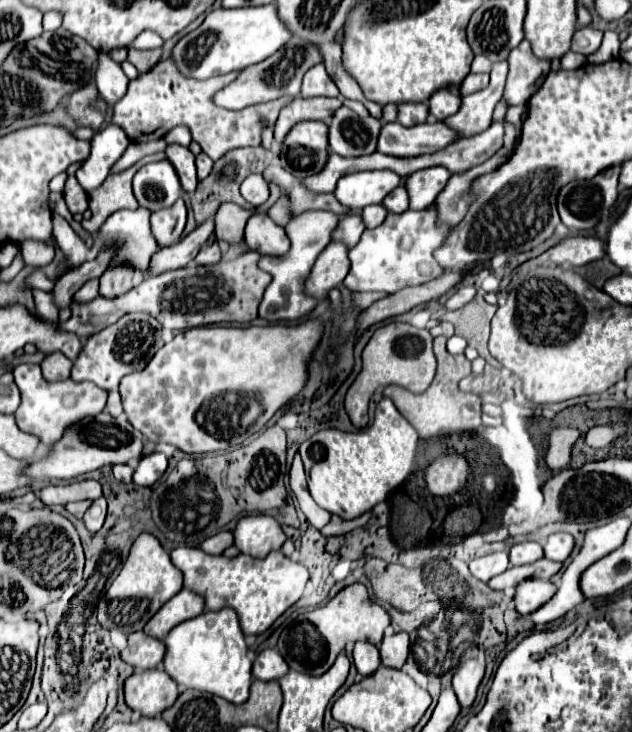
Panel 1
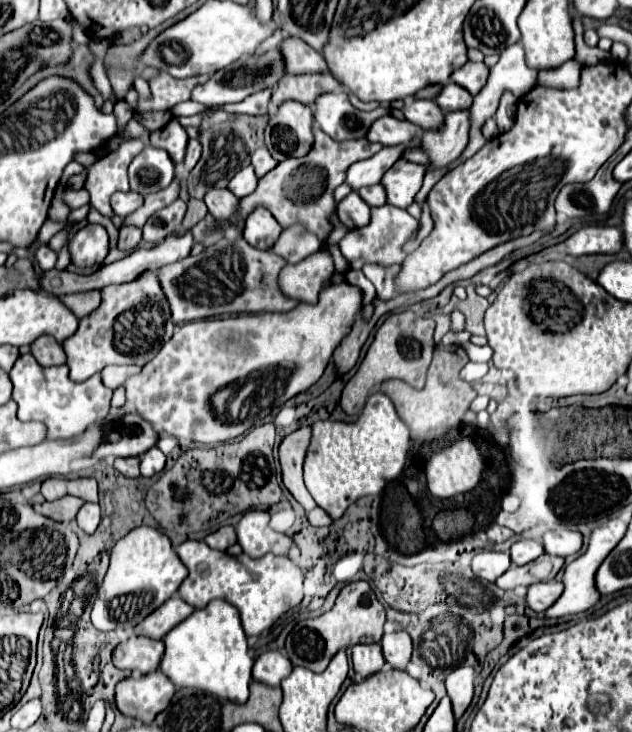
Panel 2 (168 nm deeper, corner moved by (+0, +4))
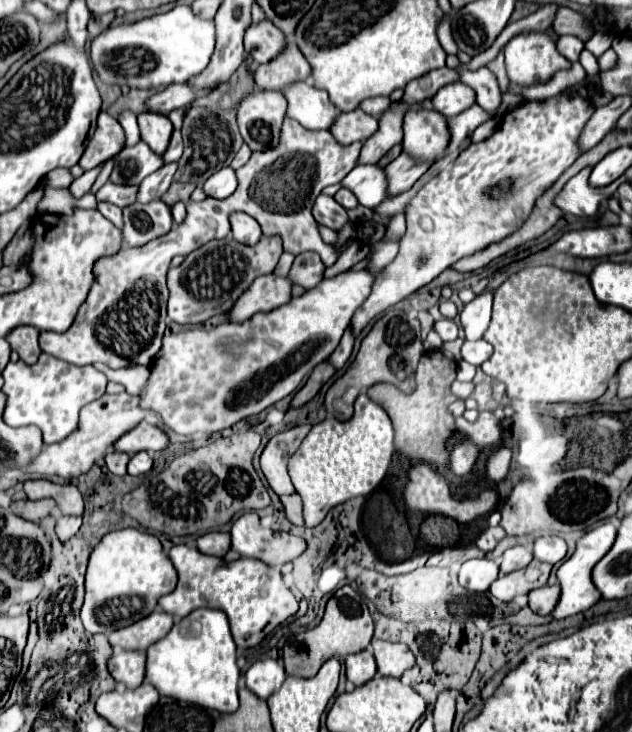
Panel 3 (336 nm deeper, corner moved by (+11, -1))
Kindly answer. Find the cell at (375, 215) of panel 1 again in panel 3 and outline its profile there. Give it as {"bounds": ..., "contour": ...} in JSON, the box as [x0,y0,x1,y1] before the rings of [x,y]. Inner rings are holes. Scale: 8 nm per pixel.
{"bounds":[312,194,350,230],"contour":[[[324,194],[318,196],[318,200],[312,208],[312,214],[314,214],[318,224],[328,226],[332,230],[340,230],[350,222],[348,212],[344,210],[344,206],[340,206],[332,196],[324,196]]]}

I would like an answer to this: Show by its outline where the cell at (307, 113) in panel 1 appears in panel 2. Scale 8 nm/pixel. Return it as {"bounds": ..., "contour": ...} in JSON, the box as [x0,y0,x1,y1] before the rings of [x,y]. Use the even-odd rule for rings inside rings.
{"bounds":[269,73,339,111],"contour":[[[285,73],[277,87],[273,89],[271,101],[269,101],[269,111],[271,107],[275,109],[279,105],[279,101],[283,99],[295,99],[295,101],[303,101],[305,105],[313,103],[315,97],[319,93],[327,93],[327,91],[335,91],[339,85],[337,79],[333,79],[331,73],[305,73],[305,75],[289,75]]]}

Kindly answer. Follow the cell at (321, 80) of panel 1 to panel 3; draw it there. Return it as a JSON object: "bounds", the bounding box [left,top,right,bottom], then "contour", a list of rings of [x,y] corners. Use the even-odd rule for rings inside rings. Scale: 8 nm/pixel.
{"bounds":[244,20,286,64],"contour":[[[264,20],[256,26],[252,24],[246,30],[244,46],[246,52],[252,54],[256,64],[264,64],[264,62],[272,62],[272,58],[276,58],[276,54],[284,50],[286,36],[276,26],[272,26],[272,22]]]}

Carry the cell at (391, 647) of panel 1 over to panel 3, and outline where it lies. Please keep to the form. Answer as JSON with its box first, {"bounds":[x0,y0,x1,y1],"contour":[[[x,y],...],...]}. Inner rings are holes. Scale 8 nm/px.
{"bounds":[372,640,414,678],"contour":[[[372,640],[372,652],[378,664],[378,672],[382,676],[400,678],[404,670],[414,666],[414,654],[406,644],[400,642],[384,642],[384,640]]]}

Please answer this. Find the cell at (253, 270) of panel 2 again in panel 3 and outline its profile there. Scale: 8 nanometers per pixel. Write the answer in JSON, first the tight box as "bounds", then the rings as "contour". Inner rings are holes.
{"bounds":[168,236,282,324],"contour":[[[262,236],[262,240],[254,248],[240,244],[234,238],[208,242],[206,246],[188,254],[178,268],[170,268],[168,318],[178,324],[202,324],[216,314],[230,312],[240,294],[244,294],[254,282],[254,278],[274,272],[280,254],[282,242],[276,236]]]}

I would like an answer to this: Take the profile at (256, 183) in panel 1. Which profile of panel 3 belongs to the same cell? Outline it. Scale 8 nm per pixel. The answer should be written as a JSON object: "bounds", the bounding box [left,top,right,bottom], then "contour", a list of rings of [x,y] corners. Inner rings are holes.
{"bounds":[204,168,238,198],"contour":[[[224,168],[218,170],[216,174],[212,174],[206,182],[204,182],[204,192],[212,198],[228,198],[238,186],[236,174],[232,168]]]}

